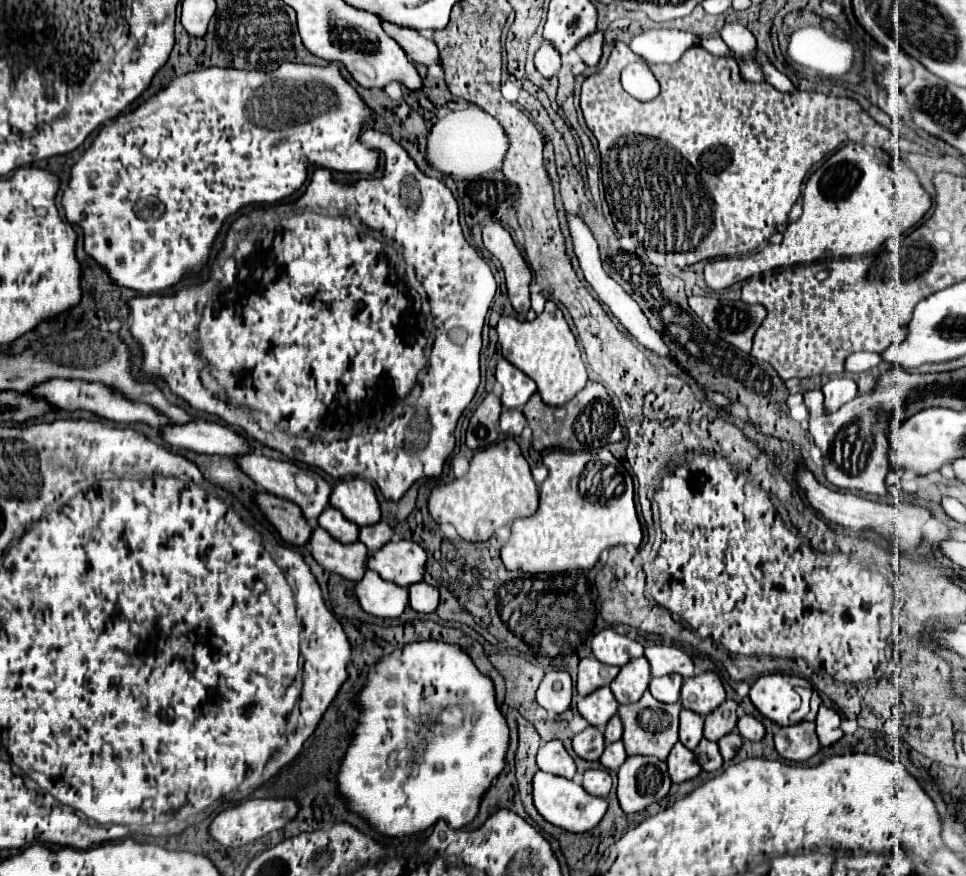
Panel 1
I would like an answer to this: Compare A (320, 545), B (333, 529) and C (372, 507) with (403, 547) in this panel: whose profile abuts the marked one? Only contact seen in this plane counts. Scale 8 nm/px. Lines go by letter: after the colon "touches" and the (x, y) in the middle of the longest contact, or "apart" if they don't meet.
A: touches (366, 559)
B: apart
C: apart

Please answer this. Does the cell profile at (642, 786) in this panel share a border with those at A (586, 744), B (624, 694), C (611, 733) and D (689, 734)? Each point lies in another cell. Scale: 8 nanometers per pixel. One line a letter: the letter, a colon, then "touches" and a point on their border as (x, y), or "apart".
A: apart
B: apart
C: apart
D: apart

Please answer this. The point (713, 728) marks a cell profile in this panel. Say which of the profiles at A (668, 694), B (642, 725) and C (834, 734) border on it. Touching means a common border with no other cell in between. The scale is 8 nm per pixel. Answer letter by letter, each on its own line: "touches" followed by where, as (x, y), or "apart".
A: apart
B: apart
C: apart

